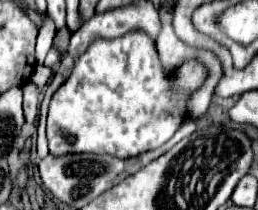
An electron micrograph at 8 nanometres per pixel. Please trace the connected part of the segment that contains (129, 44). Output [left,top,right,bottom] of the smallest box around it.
[48,31,206,157]

